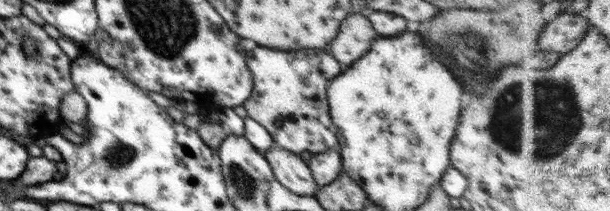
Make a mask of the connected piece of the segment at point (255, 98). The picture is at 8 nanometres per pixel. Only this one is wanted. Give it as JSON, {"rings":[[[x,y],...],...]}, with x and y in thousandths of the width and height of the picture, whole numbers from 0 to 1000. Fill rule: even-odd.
{"rings":[[[416,223],[403,246],[403,270],[416,412],[398,502],[405,545],[439,621],[452,687],[484,730],[518,730],[554,697],[549,597],[539,540],[536,412],[561,346],[561,318],[544,261],[531,242],[502,261],[502,242],[469,251]]]}

